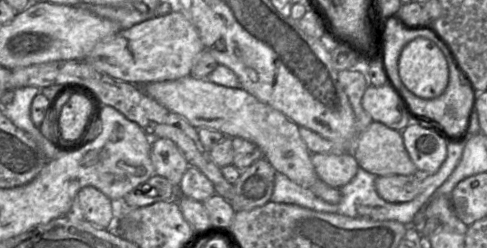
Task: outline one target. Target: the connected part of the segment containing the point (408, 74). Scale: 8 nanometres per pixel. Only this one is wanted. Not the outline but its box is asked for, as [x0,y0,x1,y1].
[398,37,449,99]

